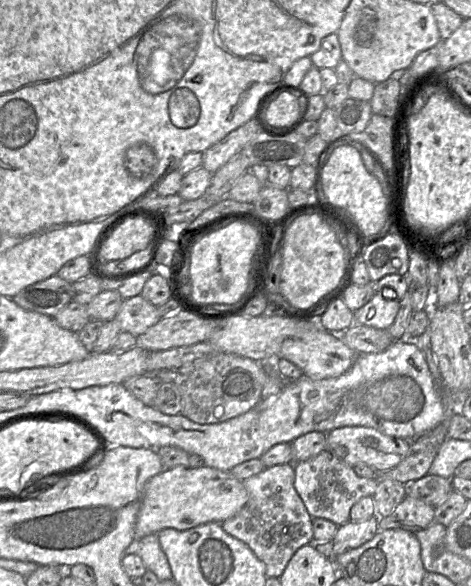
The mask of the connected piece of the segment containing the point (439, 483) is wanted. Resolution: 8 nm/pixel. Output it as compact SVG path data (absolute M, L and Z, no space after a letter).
M427 474L407 486L407 495L437 507L452 492L451 479Z

